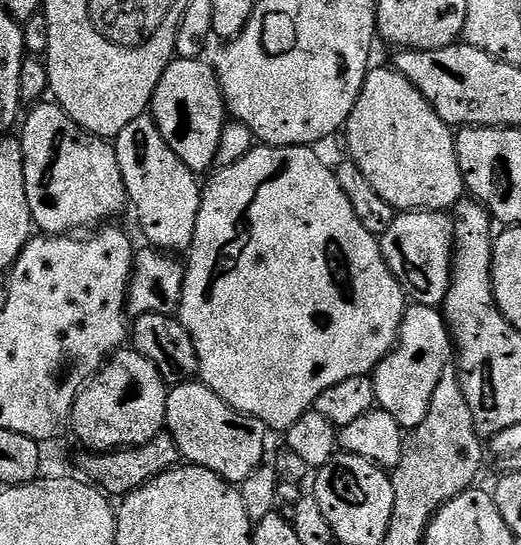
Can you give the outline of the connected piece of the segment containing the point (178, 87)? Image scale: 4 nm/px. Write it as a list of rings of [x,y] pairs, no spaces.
[[[174,57],[167,72],[163,72],[163,80],[159,80],[159,88],[155,88],[151,107],[151,116],[171,152],[175,152],[175,156],[179,156],[179,160],[198,176],[204,175],[204,170],[214,169],[219,140],[227,121],[221,81],[217,79],[216,69],[207,63],[199,58]]]

